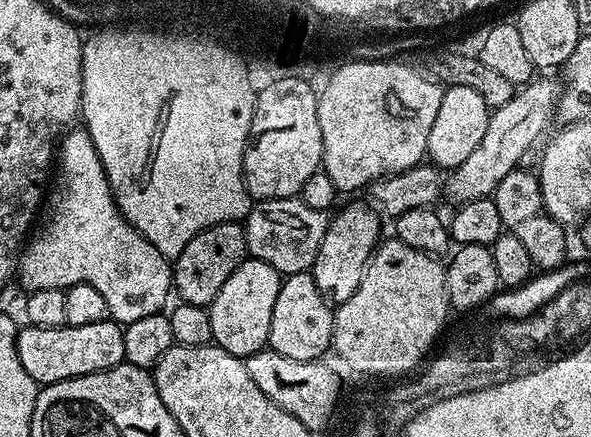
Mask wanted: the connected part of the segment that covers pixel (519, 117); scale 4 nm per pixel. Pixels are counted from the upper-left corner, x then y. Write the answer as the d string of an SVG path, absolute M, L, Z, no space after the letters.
M552 76L533 77L531 82L517 89L516 95L510 100L510 104L502 104L502 108L492 110L489 113L486 136L482 136L481 142L478 143L478 148L474 148L474 152L470 152L470 156L466 156L466 160L462 160L462 164L458 164L455 170L447 175L446 198L449 198L452 204L489 197L498 188L498 184L502 182L503 177L519 167L522 160L522 152L535 147L540 142L540 133L547 128L548 121L553 121L556 113L556 101L560 98L557 79L555 82L554 79L548 77Z

